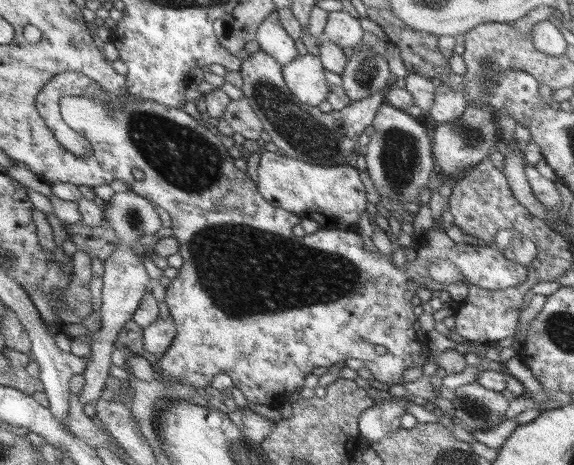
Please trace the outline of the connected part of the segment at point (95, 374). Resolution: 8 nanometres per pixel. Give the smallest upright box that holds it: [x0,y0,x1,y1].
[75,189,163,405]

